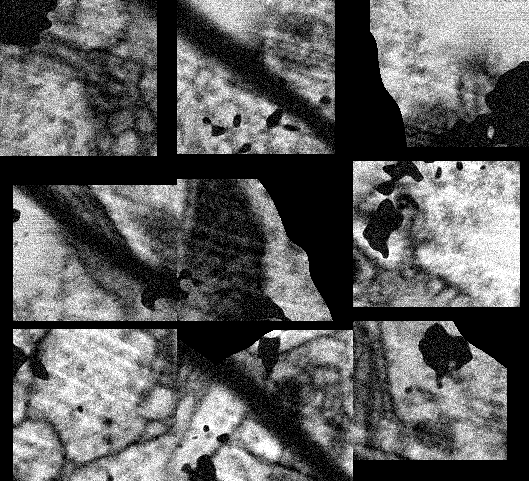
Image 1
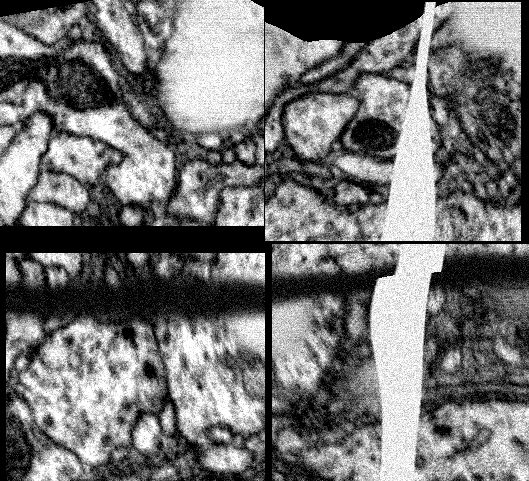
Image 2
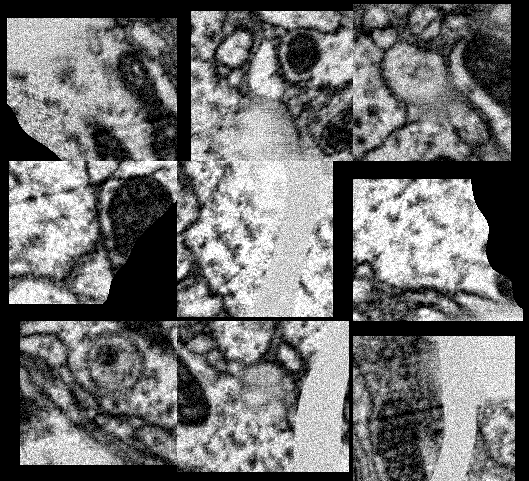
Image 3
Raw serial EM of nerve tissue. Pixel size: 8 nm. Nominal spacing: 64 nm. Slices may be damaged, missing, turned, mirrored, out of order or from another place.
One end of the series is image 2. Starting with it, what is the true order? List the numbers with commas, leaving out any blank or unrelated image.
2, 1, 3

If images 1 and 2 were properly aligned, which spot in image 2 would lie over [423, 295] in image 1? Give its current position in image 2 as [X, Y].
[488, 178]

